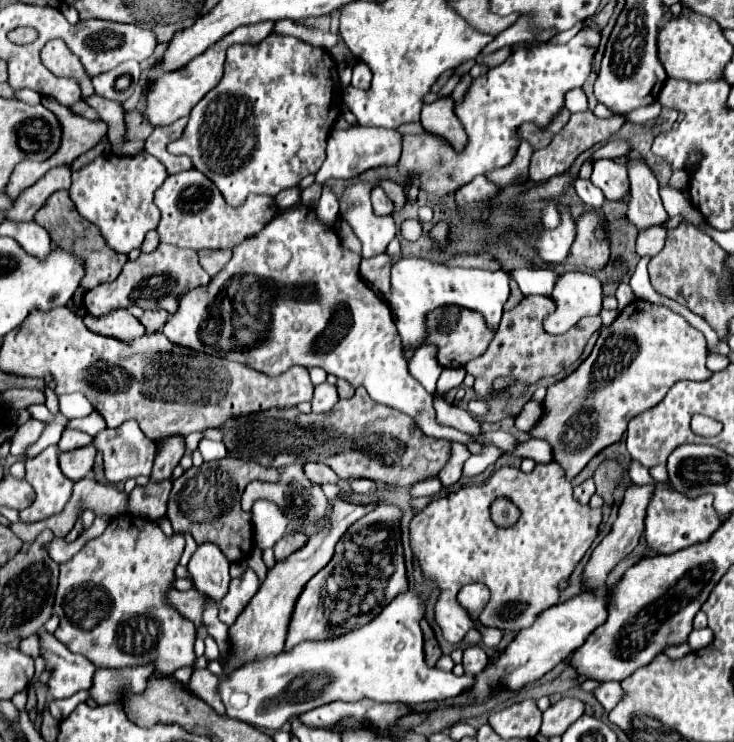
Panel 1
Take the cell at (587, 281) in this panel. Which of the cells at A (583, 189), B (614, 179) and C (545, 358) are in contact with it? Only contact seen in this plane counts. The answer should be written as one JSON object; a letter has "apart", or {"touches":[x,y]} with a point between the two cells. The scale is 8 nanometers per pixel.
{"A":"apart","B":"apart","C":{"touches":[565,331]}}

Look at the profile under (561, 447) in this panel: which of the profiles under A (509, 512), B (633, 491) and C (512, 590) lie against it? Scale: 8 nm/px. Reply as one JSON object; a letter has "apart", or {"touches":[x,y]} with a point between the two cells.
{"A":"apart","B":"apart","C":{"touches":[563,470]}}

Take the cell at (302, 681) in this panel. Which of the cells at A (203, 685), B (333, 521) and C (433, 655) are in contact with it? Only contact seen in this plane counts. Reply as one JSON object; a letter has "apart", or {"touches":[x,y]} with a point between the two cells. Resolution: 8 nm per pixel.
{"A":{"touches":[220,697]},"B":{"touches":[254,660]},"C":{"touches":[423,645]}}

